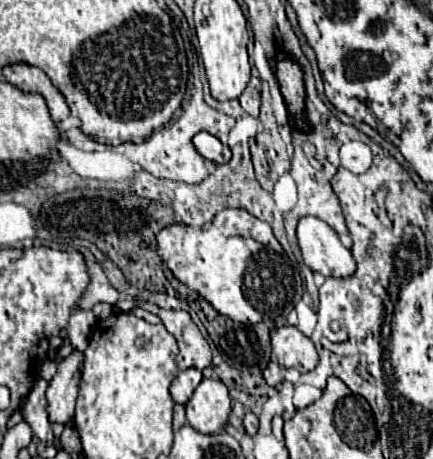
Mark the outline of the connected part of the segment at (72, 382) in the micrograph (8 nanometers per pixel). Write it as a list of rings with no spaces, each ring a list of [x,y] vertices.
[[[48,348],[48,358],[56,362],[56,374],[46,388],[46,412],[52,424],[68,424],[74,418],[74,404],[82,374],[82,352],[74,350],[68,358],[60,358]]]

